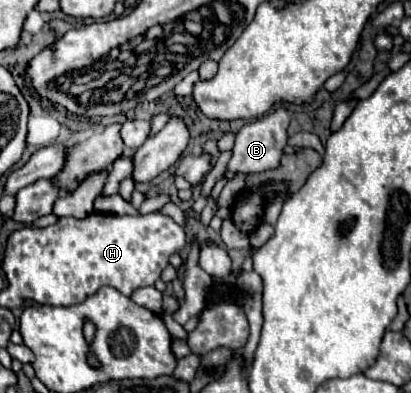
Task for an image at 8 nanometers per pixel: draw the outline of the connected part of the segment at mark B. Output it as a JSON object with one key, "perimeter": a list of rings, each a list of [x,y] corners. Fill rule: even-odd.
{"perimeter":[[[276,109],[270,115],[264,115],[260,119],[254,119],[252,123],[246,123],[238,133],[232,147],[232,157],[226,165],[226,179],[234,179],[236,175],[252,175],[252,173],[264,173],[268,169],[278,169],[280,159],[284,155],[284,147],[288,145],[288,123],[290,115],[286,109]]]}

